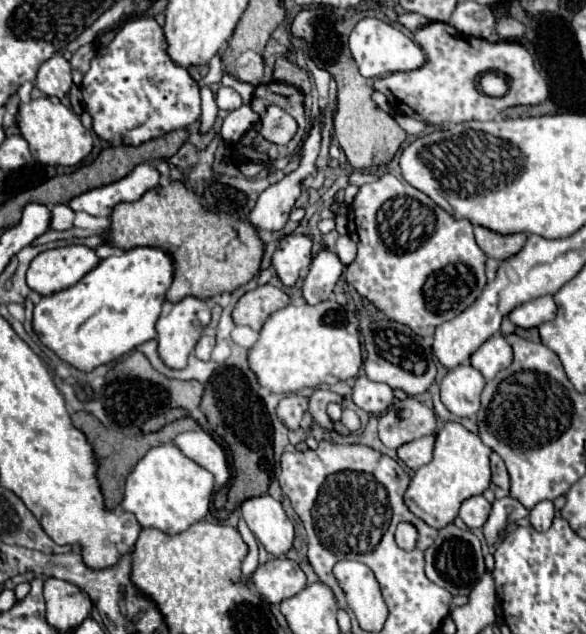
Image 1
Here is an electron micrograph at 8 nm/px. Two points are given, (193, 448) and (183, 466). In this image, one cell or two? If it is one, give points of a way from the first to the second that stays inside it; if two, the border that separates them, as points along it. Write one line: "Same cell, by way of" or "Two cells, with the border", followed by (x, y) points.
Two cells, with the border (174, 442), (175, 445), (179, 446), (180, 452), (184, 453), (184, 456), (189, 457), (196, 464), (202, 465), (211, 473)

